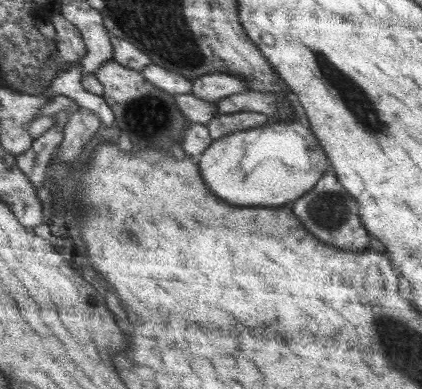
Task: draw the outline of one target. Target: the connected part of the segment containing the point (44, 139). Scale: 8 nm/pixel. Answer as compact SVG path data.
M67 110L54 114L53 127L34 139L27 151L17 155L19 166L29 175L35 186L43 187L45 183L47 167L63 140L64 128L70 115Z

